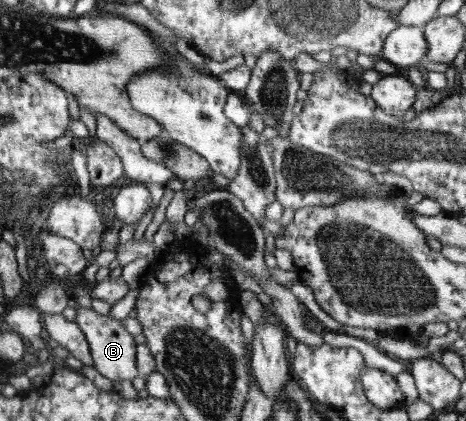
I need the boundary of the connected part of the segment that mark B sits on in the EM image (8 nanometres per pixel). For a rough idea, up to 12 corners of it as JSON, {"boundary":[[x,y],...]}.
{"boundary":[[75,306],[93,367],[112,382],[138,376],[121,319]]}

